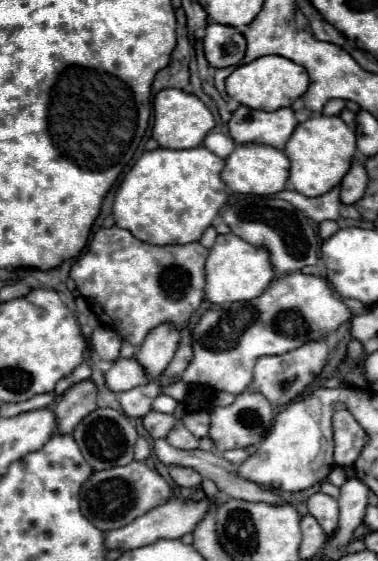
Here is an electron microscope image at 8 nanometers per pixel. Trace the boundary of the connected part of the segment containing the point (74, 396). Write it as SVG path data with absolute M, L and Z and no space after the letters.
M90 379L76 383L64 395L60 395L54 409L58 431L72 433L76 423L80 423L80 419L84 419L96 409L96 399L98 399L98 391Z

